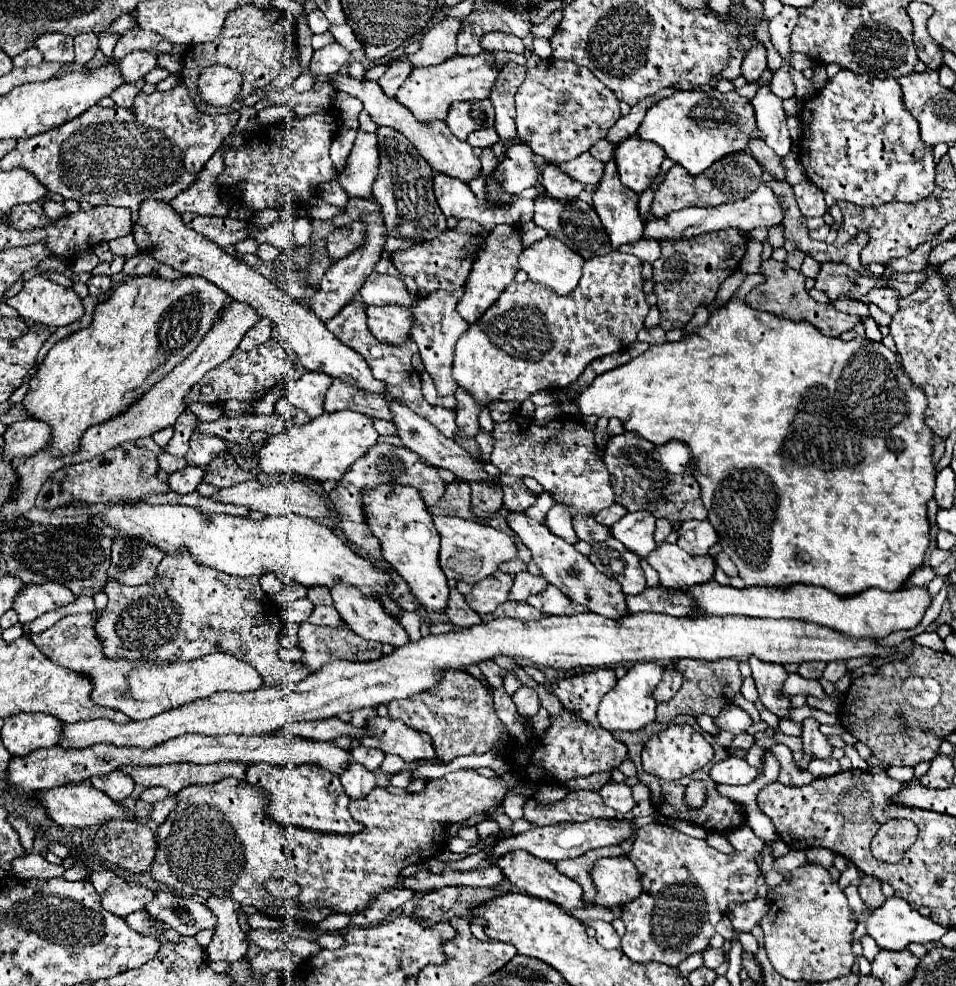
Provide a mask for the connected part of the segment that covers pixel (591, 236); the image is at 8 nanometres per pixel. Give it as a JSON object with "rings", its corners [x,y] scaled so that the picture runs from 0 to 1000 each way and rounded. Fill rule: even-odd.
{"rings":[[[561,201],[561,211],[559,211],[559,225],[573,233],[575,239],[584,241],[590,245],[596,254],[607,258],[611,264],[619,260],[630,260],[640,254],[636,237],[632,235],[626,217],[621,211],[609,203],[579,203],[579,201]]]}

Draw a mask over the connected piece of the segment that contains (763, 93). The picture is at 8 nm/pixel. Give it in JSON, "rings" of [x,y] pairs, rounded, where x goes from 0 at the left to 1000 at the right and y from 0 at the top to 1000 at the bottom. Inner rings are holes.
{"rings":[[[799,85],[793,89],[793,93],[787,101],[787,108],[791,114],[791,126],[795,130],[799,144],[814,158],[822,158],[828,150],[828,140],[824,136],[818,101],[805,93],[803,85]]]}

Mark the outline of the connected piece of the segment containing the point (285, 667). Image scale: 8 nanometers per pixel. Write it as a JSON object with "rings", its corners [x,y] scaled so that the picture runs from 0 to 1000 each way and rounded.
{"rings":[[[186,560],[172,564],[163,576],[163,584],[151,594],[132,594],[123,588],[113,586],[109,594],[113,602],[113,615],[109,617],[105,629],[100,631],[100,641],[109,649],[109,663],[113,667],[138,667],[157,671],[178,671],[178,669],[203,669],[220,661],[236,661],[259,673],[264,673],[274,686],[276,694],[291,692],[314,692],[326,682],[318,673],[297,671],[293,667],[293,645],[295,645],[295,617],[287,613],[270,592],[270,586],[249,586],[234,580],[226,580],[218,574],[205,572],[197,560]]]}

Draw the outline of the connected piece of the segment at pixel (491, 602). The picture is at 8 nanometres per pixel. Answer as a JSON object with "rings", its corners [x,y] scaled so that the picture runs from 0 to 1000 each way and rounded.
{"rings":[[[519,580],[494,594],[494,600],[487,604],[487,613],[500,623],[513,623],[531,609],[536,592],[538,584]]]}

